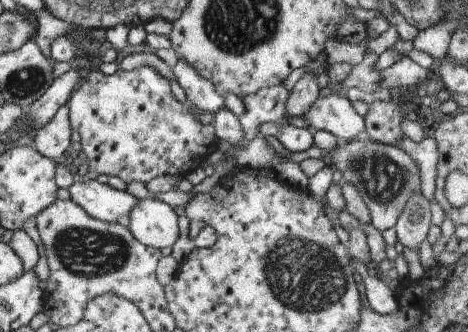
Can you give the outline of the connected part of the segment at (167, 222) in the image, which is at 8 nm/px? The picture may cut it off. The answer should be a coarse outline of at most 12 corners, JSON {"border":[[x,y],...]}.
{"border":[[138,199],[127,229],[162,249],[178,242],[178,216],[157,199]]}

